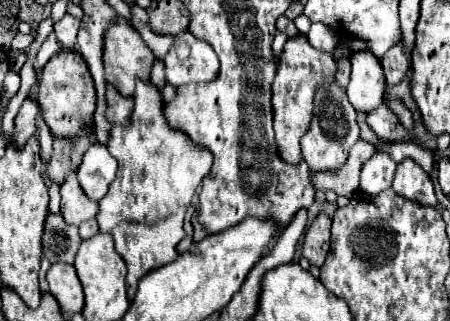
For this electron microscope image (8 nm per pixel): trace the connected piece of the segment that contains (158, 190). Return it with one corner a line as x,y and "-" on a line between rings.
136,80
134,90
134,110
128,126
112,126
112,138
108,138
108,150
118,160
118,176
112,182
108,194
100,200
100,210
96,220
100,224
100,232
110,232
116,244
118,254
124,258
128,266
126,282
128,296
134,298
138,280
150,270
170,264
176,260
176,244
184,238
184,216
190,206
190,200
198,188
198,184
212,170
212,152
196,146
192,138
188,138
182,130
168,126
164,118
164,98
162,92
150,80

